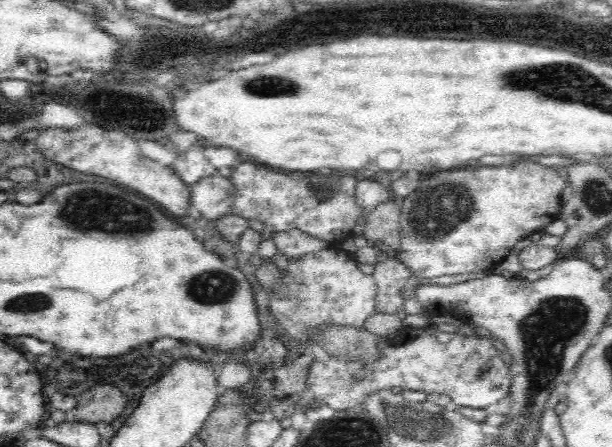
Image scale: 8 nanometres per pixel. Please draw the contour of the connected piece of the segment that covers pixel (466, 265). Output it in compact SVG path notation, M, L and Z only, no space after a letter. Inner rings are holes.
M533 162L429 176L401 202L400 243L393 254L421 278L488 275L500 266L515 242L559 218L560 198L567 184L551 166L543 168Z

